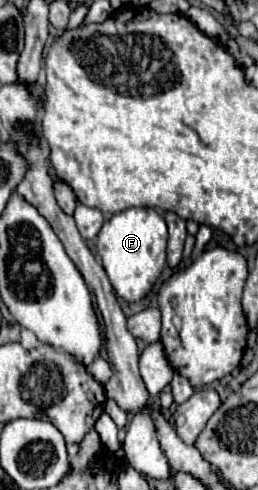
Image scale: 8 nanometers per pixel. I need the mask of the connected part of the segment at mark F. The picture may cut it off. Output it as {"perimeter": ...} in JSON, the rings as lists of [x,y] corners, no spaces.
{"perimeter":[[[130,207],[104,221],[98,233],[96,247],[98,255],[102,257],[106,275],[120,299],[136,303],[152,291],[154,283],[158,281],[166,265],[166,241],[168,241],[166,221],[154,209]]]}

